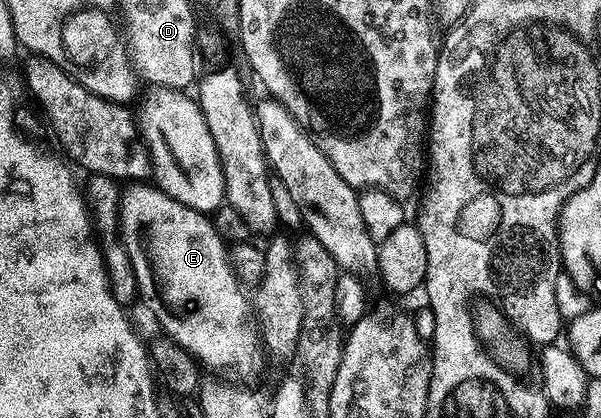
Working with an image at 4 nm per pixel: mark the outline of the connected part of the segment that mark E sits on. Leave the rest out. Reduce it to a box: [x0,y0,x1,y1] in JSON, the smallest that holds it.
[121,182,267,385]

